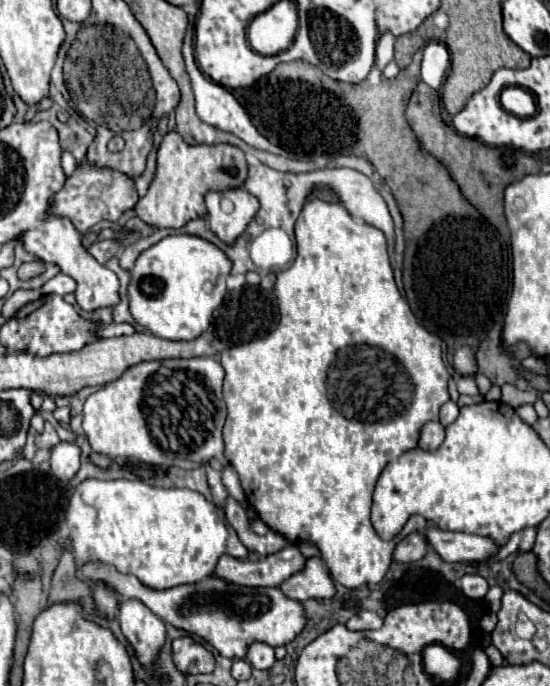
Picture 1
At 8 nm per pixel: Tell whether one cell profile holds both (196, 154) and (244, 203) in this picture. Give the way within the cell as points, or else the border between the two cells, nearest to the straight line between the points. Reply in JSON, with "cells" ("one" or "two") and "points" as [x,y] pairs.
{"cells":"two","points":[[205,217],[206,203],[204,198],[209,191],[224,191],[235,187],[244,186]]}

